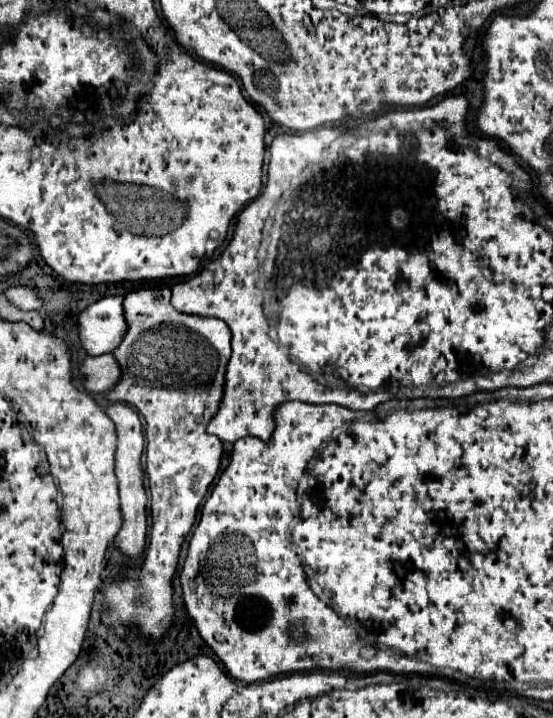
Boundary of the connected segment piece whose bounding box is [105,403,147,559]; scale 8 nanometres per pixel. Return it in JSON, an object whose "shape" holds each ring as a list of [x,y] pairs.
{"shape":[[[111,403],[105,411],[117,429],[117,451],[115,451],[115,475],[119,481],[119,497],[121,497],[121,513],[123,513],[123,527],[115,539],[117,547],[135,559],[143,547],[145,547],[145,487],[143,487],[143,471],[141,471],[141,453],[143,453],[143,425],[139,421],[139,415],[123,403]]]}

